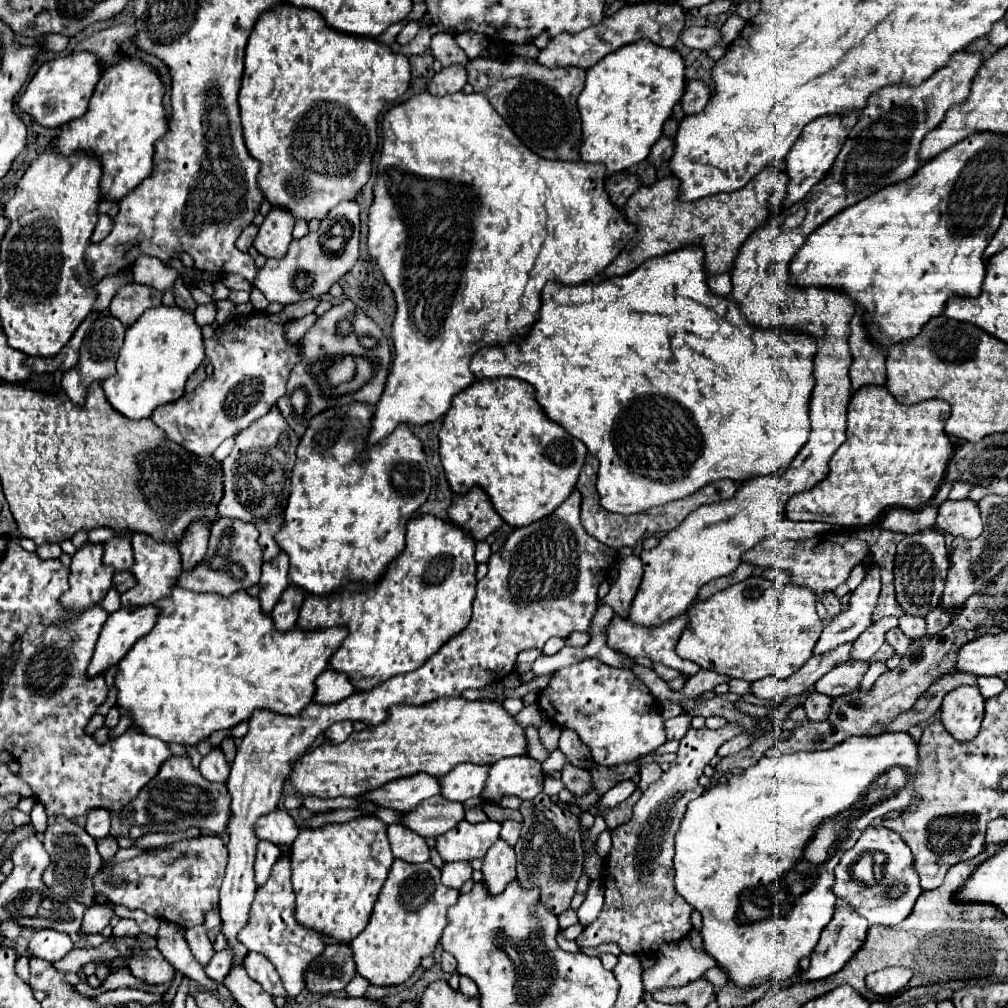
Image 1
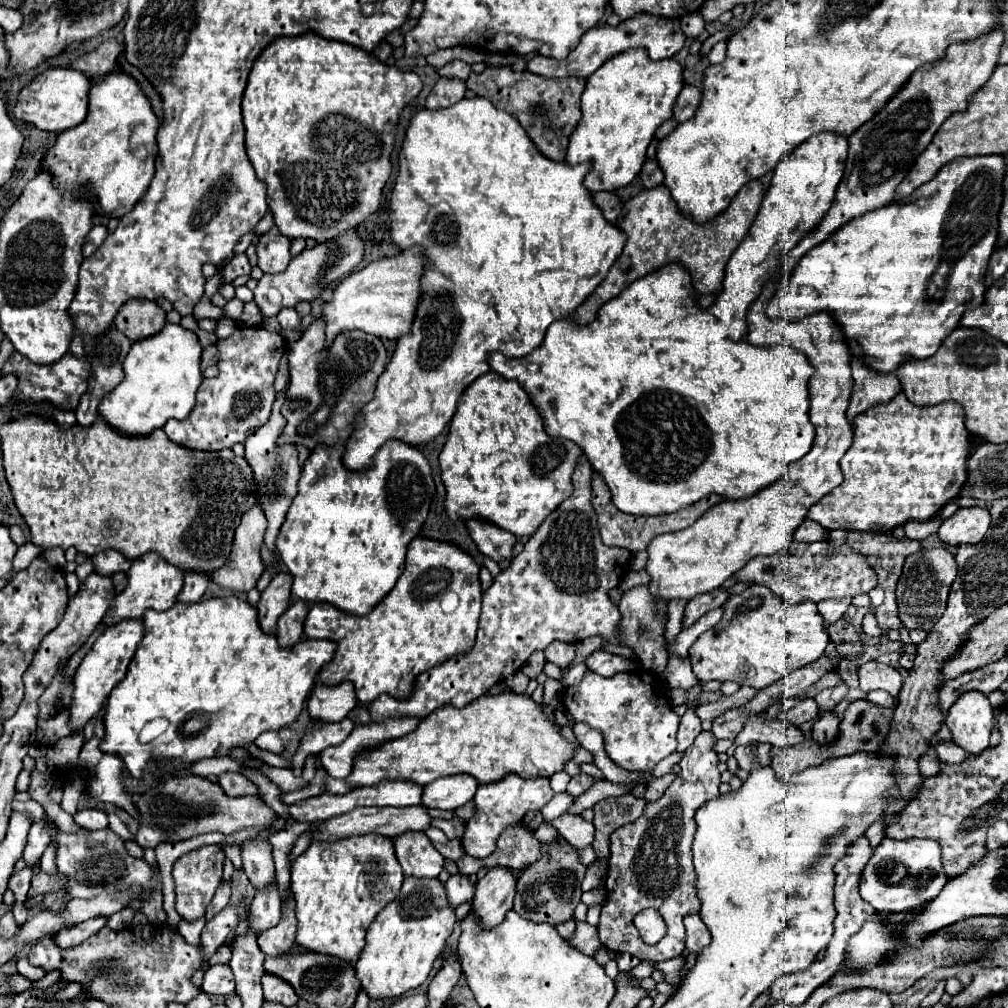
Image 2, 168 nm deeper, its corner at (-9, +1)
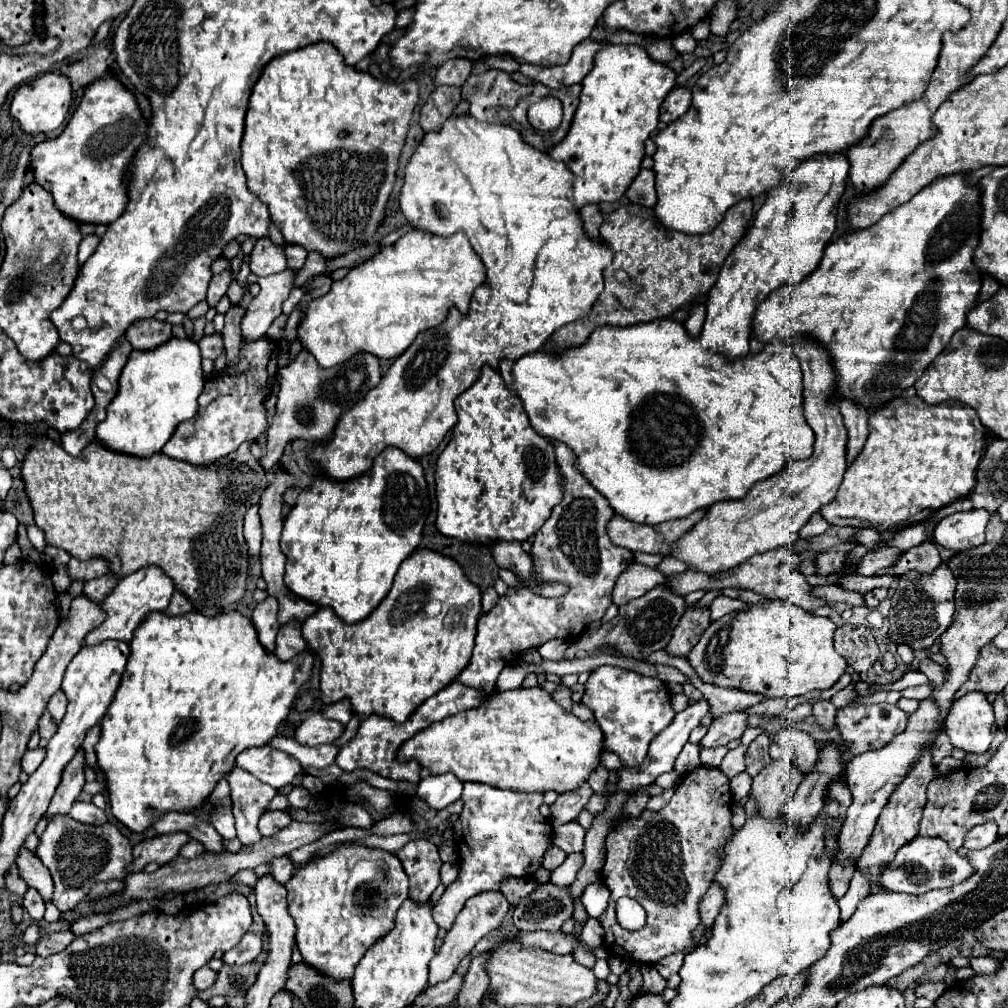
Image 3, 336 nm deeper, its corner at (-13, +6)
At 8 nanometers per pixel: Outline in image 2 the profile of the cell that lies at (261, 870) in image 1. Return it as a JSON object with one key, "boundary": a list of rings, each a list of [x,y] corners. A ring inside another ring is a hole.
{"boundary":[[[274,879],[274,885],[270,889],[262,889],[262,893],[256,891],[252,905],[250,905],[250,919],[252,919],[252,929],[256,933],[266,931],[268,927],[274,927],[280,919],[280,893],[278,893],[278,883]]]}

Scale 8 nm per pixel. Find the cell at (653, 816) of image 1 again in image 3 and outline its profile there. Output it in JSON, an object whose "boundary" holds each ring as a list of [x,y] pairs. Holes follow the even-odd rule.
{"boundary":[[[700,766],[694,772],[690,772],[682,784],[674,790],[674,796],[666,808],[660,812],[644,812],[636,820],[624,820],[614,832],[608,834],[606,838],[606,864],[602,866],[602,880],[612,892],[610,902],[606,912],[598,918],[606,936],[604,936],[604,946],[608,948],[610,954],[622,956],[622,958],[632,958],[642,964],[654,964],[660,958],[674,954],[674,952],[692,952],[698,942],[694,940],[694,928],[700,924],[698,920],[698,904],[702,896],[706,894],[710,880],[720,868],[720,854],[726,838],[732,834],[730,818],[730,780],[712,766]],[[620,896],[630,896],[634,900],[640,900],[644,910],[648,912],[648,922],[642,930],[630,932],[624,930],[616,922],[616,912],[614,904],[616,898]]]}

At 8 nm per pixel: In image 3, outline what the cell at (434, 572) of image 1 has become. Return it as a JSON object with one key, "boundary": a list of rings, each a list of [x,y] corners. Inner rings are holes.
{"boundary":[[[416,550],[410,558],[400,566],[394,586],[388,596],[380,602],[380,606],[358,624],[346,624],[340,620],[334,610],[320,608],[314,616],[310,616],[302,624],[302,636],[310,650],[322,660],[322,680],[320,680],[320,700],[322,704],[334,704],[344,698],[350,700],[352,712],[358,714],[360,720],[378,714],[392,718],[396,724],[402,724],[410,712],[414,712],[426,698],[446,688],[454,682],[460,672],[466,668],[474,648],[476,624],[482,614],[480,608],[480,590],[464,576],[462,568],[436,552]],[[430,600],[440,600],[442,610],[438,616],[428,618],[424,614],[424,604]]]}

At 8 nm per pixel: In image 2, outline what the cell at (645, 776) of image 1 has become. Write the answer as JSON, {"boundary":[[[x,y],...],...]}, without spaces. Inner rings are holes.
{"boundary":[[[668,773],[668,775],[662,775],[662,777],[656,777],[652,779],[650,783],[646,783],[646,793],[644,793],[644,799],[646,801],[656,801],[662,797],[662,793],[668,789],[668,785],[674,781],[676,775]]]}

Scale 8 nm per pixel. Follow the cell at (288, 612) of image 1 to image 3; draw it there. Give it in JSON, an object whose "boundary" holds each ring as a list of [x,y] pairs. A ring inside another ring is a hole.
{"boundary":[[[288,622],[286,626],[282,626],[278,630],[278,638],[276,638],[276,658],[286,662],[290,658],[294,658],[298,652],[306,650],[308,644],[306,640],[302,638],[302,632],[300,632],[300,622]]]}

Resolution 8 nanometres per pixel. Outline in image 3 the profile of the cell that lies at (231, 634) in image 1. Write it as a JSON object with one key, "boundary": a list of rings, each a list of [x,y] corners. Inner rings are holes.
{"boundary":[[[152,612],[134,632],[134,638],[130,642],[130,660],[126,664],[126,672],[122,674],[122,680],[118,686],[118,696],[114,696],[114,704],[110,704],[106,716],[102,718],[102,734],[94,748],[98,766],[106,780],[106,792],[108,792],[108,804],[110,804],[112,816],[116,820],[120,820],[130,832],[142,834],[154,824],[154,820],[162,812],[172,812],[172,810],[194,812],[194,810],[202,808],[202,804],[208,800],[208,796],[216,788],[218,780],[232,772],[234,760],[242,750],[252,748],[252,746],[264,746],[278,734],[284,718],[290,714],[290,706],[294,704],[298,690],[308,682],[308,678],[312,674],[312,664],[314,664],[314,658],[308,650],[300,652],[290,662],[280,662],[280,660],[276,660],[274,654],[264,652],[264,648],[258,642],[256,628],[252,626],[252,622],[248,618],[244,618],[238,612],[224,612],[216,618],[206,618],[198,612],[188,612],[182,616],[174,616],[174,618],[166,616],[164,612]]]}

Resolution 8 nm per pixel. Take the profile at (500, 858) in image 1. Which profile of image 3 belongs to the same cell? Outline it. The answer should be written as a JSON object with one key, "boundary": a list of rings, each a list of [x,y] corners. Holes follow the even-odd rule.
{"boundary":[[[484,892],[484,894],[478,894],[478,896],[470,898],[466,902],[466,906],[462,908],[462,912],[456,916],[454,926],[448,930],[448,934],[444,938],[444,944],[440,946],[440,950],[436,952],[436,956],[428,964],[430,966],[428,986],[434,986],[438,982],[446,982],[456,972],[460,960],[464,956],[468,956],[470,950],[476,946],[476,942],[480,938],[488,936],[492,930],[496,930],[502,924],[502,920],[504,920],[508,910],[510,910],[510,904],[508,904],[508,900],[504,898],[502,892]]]}

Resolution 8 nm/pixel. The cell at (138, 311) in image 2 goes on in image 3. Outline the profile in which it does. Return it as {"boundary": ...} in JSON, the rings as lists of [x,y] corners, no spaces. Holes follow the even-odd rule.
{"boundary":[[[154,318],[136,322],[126,330],[126,340],[132,344],[134,350],[140,352],[158,348],[170,338],[172,338],[172,326],[168,322],[158,322]]]}

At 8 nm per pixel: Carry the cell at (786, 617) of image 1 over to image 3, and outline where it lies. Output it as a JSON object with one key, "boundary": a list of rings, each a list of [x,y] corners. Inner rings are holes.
{"boundary":[[[770,600],[764,606],[752,606],[746,612],[726,614],[720,620],[712,622],[710,628],[702,634],[700,642],[688,654],[690,666],[698,672],[698,676],[720,688],[738,688],[744,692],[762,694],[766,698],[798,698],[814,690],[832,688],[838,678],[846,672],[846,660],[834,650],[832,636],[836,632],[836,624],[830,618],[818,618],[810,612],[782,600]]]}

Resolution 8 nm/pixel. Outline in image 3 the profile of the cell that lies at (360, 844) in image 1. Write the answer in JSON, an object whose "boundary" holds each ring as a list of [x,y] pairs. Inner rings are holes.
{"boundary":[[[344,844],[328,856],[310,860],[288,880],[286,890],[302,960],[340,982],[350,980],[366,950],[394,928],[394,916],[408,898],[408,876],[392,852]]]}

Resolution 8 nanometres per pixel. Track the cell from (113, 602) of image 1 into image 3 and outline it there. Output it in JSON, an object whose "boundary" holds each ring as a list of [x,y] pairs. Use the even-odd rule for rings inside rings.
{"boundary":[[[58,690],[58,692],[50,698],[50,702],[48,702],[48,710],[50,710],[52,720],[54,720],[56,724],[62,722],[64,714],[66,714],[66,706],[68,706],[68,698],[66,698],[66,694],[64,694],[62,690]]]}

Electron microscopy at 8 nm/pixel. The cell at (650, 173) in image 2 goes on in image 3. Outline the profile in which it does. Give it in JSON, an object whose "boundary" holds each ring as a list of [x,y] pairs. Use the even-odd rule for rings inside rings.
{"boundary":[[[642,170],[638,174],[638,178],[632,182],[632,186],[626,192],[626,198],[632,204],[640,204],[640,206],[654,206],[656,204],[656,190],[654,190],[654,182],[656,176],[652,170]]]}

